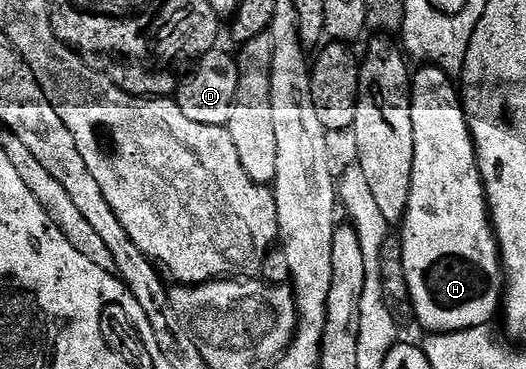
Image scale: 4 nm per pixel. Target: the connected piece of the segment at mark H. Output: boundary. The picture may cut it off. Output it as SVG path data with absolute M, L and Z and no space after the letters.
M435 65L416 68L411 78L411 110L413 183L409 191L409 207L401 222L401 240L403 270L411 292L414 320L419 320L431 333L456 333L469 327L491 325L501 309L505 274L487 207L487 192L479 174L479 160L475 157L475 141L453 77Z

